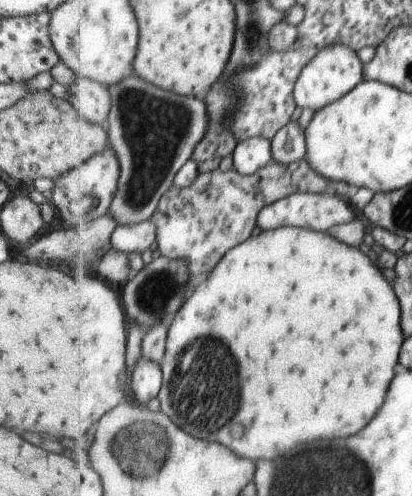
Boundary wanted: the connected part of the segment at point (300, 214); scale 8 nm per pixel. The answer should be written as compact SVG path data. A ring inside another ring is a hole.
M293 193L272 205L266 206L258 216L258 226L262 230L284 227L305 227L318 231L328 231L335 225L350 223L355 219L353 207L335 195L323 193Z

